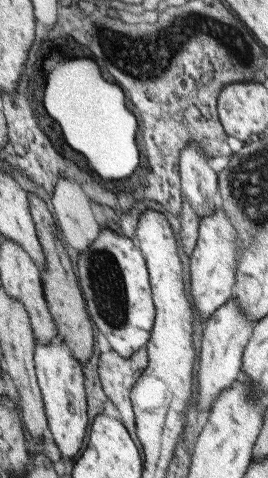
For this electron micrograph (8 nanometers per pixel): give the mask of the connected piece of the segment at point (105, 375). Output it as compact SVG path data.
M106 349L97 362L97 373L101 389L112 402L122 418L122 424L128 431L133 443L137 446L141 456L142 449L136 438L136 416L134 416L132 401L129 399L131 388L141 376L146 366L146 349L134 353L130 357L121 357L113 349Z

